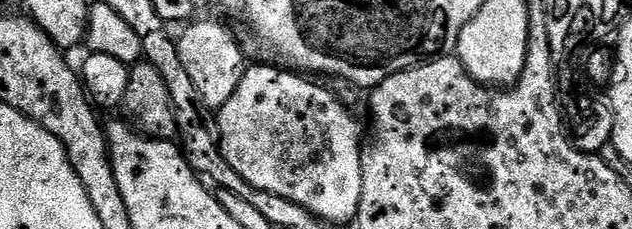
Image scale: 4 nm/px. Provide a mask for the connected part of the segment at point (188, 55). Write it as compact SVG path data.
M200 19L183 26L182 36L177 36L176 42L180 61L184 64L188 77L192 77L196 89L200 89L200 97L204 97L209 107L217 109L226 104L232 93L236 93L236 85L240 85L244 77L248 60L237 37L224 24L217 23L214 19Z

